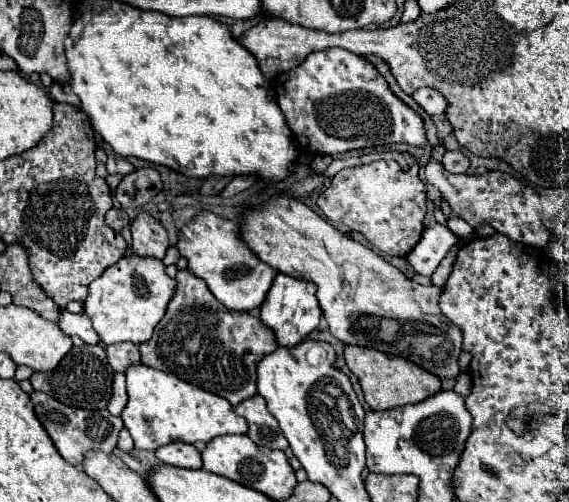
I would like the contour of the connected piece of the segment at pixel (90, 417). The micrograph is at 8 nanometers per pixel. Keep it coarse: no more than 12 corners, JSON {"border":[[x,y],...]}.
{"border":[[34,392],[38,420],[72,466],[114,452],[122,418]]}

